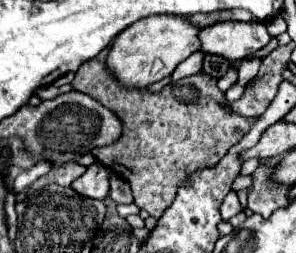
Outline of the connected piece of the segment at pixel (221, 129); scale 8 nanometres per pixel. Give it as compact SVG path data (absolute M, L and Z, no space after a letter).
M108 49L96 59L82 63L72 79L72 89L90 95L120 119L122 135L112 145L94 149L94 157L124 177L134 195L134 203L160 219L176 197L178 183L198 167L214 167L232 145L236 145L256 123L256 119L240 119L224 107L224 93L216 87L216 77L206 73L172 81L160 93L134 89L118 83L106 67Z

